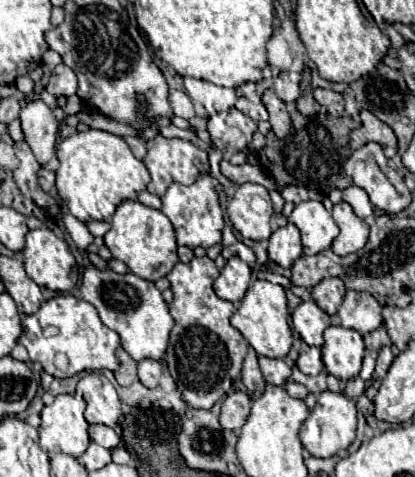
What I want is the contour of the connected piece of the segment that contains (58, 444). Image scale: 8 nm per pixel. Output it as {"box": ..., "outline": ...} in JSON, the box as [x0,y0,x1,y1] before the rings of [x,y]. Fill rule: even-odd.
{"box":[40,395,88,457],"outline":[[[58,395],[52,405],[44,405],[40,431],[40,447],[52,457],[66,453],[80,457],[88,443],[88,421],[84,419],[84,399],[76,395]]]}

